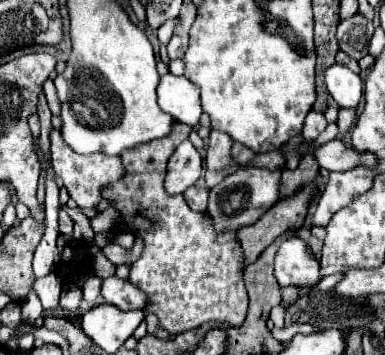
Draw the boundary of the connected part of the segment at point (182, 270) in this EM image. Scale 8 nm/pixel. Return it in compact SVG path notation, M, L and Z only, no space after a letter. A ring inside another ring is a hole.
M173 121L167 137L123 151L119 155L123 177L109 183L109 189L103 191L103 199L111 201L111 207L119 213L119 221L111 227L111 235L127 231L141 237L145 243L141 257L131 265L131 283L143 289L151 299L151 307L147 307L145 313L155 313L161 327L171 335L195 329L205 321L225 321L239 327L247 313L243 255L235 241L235 233L215 233L211 221L203 213L191 211L183 197L171 197L163 189L163 181L155 181L155 175L165 175L169 157L189 133L189 125ZM137 217L143 217L143 223L135 223L133 219Z

